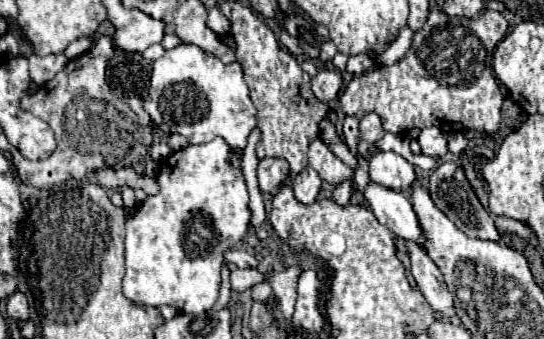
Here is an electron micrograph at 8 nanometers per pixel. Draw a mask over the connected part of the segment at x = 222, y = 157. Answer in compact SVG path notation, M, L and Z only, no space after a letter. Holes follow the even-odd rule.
M221 137L205 145L189 145L181 151L173 151L163 163L155 177L159 191L147 195L147 199L133 209L127 217L127 235L125 235L125 277L123 293L127 299L139 305L171 305L181 313L203 313L209 311L221 287L221 267L225 265L225 251L237 245L249 229L249 195L245 177L241 173L241 155L231 149ZM189 221L199 223L195 237L187 237Z

